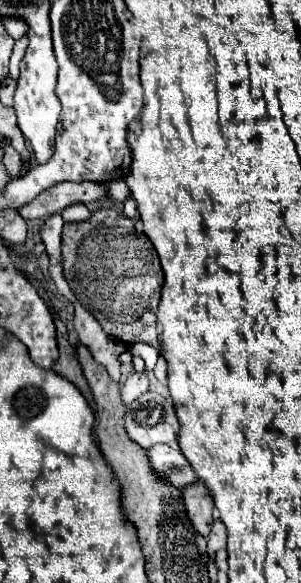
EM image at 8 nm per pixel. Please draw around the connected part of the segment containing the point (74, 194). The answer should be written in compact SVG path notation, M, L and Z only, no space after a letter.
M120 179L112 183L58 183L48 187L48 191L42 191L32 203L28 203L28 207L22 207L20 215L24 219L44 219L64 211L68 205L74 205L78 201L90 203L102 197L126 201L130 197L130 189Z

